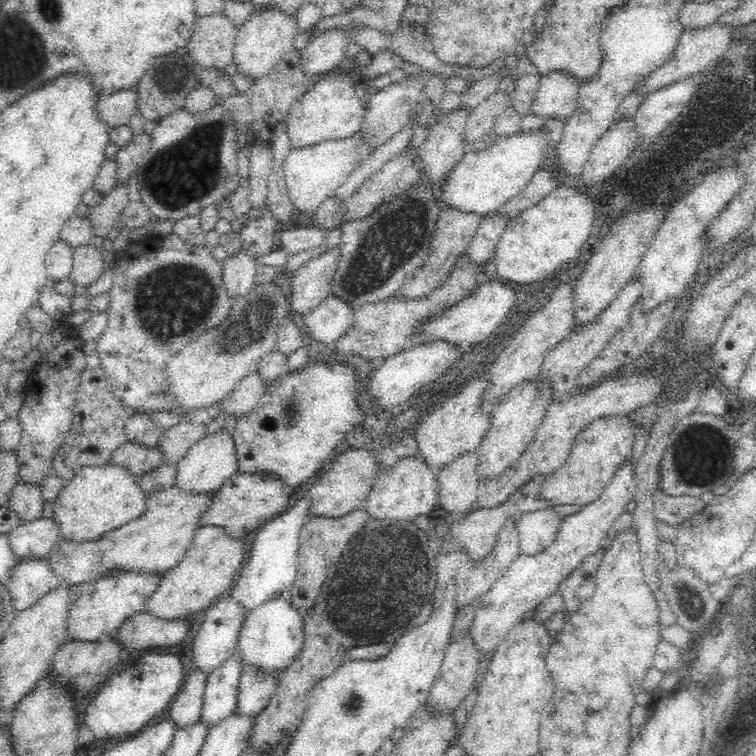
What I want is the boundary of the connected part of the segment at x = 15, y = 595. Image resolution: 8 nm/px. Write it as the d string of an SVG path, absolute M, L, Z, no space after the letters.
M47 561L15 564L10 580L5 584L10 595L11 607L16 614L28 610L60 586L63 586L61 580L52 574Z

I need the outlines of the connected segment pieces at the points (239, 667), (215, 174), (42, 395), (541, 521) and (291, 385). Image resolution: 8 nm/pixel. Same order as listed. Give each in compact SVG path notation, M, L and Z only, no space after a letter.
M236 646L222 663L209 672L201 716L208 719L211 726L214 726L217 720L238 710L237 703L244 666L242 649Z
M219 106L203 114L188 114L184 109L160 117L150 135L148 150L137 166L136 182L140 201L146 205L155 222L177 223L186 216L197 216L204 206L216 206L241 183L237 174L235 130Z
M64 320L56 326L56 330L64 333L60 347L56 348L48 360L40 360L31 370L26 384L23 404L18 408L17 423L19 441L13 452L18 465L18 482L22 485L37 486L51 472L51 456L63 441L69 429L67 406L73 400L73 380L82 371L85 355L82 351L83 342L74 328L76 320Z
M550 507L525 512L518 520L519 554L533 555L550 546L568 515Z
M336 363L308 364L304 369L286 374L265 385L258 404L231 426L231 437L236 457L237 474L266 474L272 476L283 488L290 491L303 483L309 483L327 465L334 454L336 442L356 420L355 396L359 393L356 371L347 365Z

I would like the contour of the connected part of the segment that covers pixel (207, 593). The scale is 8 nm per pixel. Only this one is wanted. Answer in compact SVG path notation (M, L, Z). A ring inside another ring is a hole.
M196 528L178 564L157 579L155 589L145 600L142 611L164 622L197 620L205 609L232 588L245 552L242 541L230 540L218 528Z

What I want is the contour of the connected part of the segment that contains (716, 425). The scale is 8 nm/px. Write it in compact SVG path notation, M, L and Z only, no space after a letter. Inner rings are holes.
M709 412L688 413L672 424L671 433L659 460L660 488L671 496L700 497L734 478L734 418ZM730 476L730 478L726 478Z

